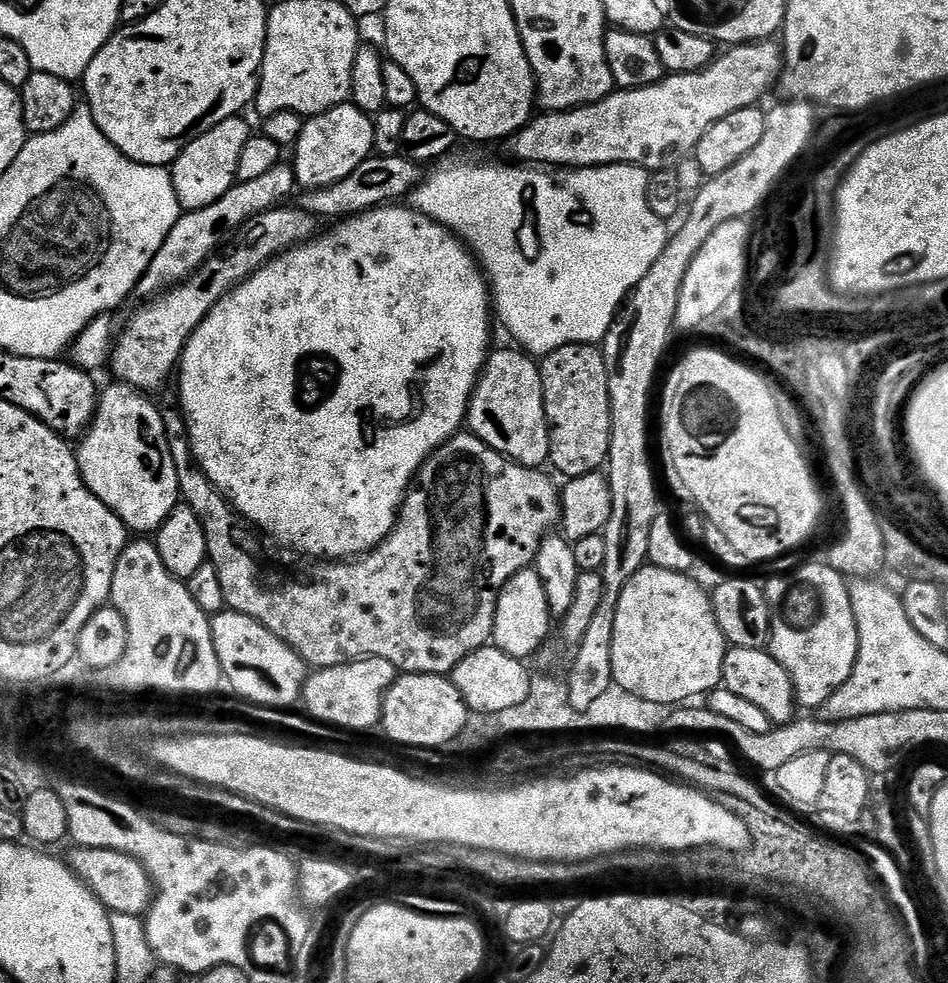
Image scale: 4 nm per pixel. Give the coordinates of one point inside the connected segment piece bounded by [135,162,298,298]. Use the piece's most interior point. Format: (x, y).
(198, 235)

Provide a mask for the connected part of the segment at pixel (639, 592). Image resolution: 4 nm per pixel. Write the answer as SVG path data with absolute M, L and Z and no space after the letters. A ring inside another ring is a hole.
M645 566L626 582L618 598L618 614L614 618L614 642L612 643L612 679L622 690L646 698L646 702L658 702L680 706L692 702L695 696L707 697L722 684L722 662L726 641L714 618L712 597L691 575Z

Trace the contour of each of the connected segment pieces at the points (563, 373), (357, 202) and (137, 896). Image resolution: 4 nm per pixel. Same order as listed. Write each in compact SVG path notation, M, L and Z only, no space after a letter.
M571 344L554 350L539 361L544 409L548 419L550 450L548 458L551 467L556 467L564 478L585 476L599 472L607 465L610 438L612 437L612 407L610 406L610 386L604 353L595 344Z
M373 154L354 170L342 182L334 182L325 188L313 188L299 193L298 207L301 212L309 212L311 216L321 221L333 220L339 222L348 219L349 216L360 216L372 208L392 206L409 195L416 185L421 183L422 168L415 160L408 160L403 154L395 156L382 156Z
M72 846L66 855L70 871L78 873L80 881L95 894L111 913L143 917L150 909L154 899L152 880L140 863L118 850L105 848L79 848Z

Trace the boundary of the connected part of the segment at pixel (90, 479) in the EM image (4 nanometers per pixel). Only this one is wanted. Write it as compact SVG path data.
M112 382L105 392L103 389L99 393L92 425L79 441L80 448L78 444L75 449L76 461L86 486L124 523L125 528L136 534L159 532L166 518L170 518L176 505L181 503L178 470L174 470L174 458L170 458L166 426L162 422L159 407L148 400L151 399L137 388L132 388L129 384Z

